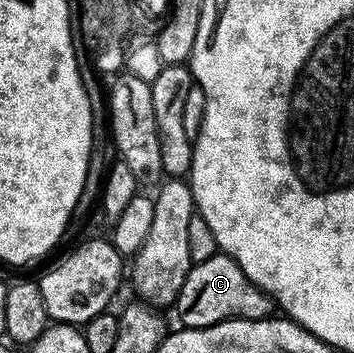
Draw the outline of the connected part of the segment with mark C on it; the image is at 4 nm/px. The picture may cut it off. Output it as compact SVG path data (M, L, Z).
M221 253L208 257L208 261L195 263L178 294L176 310L183 328L211 327L225 319L268 319L276 304L236 265L236 261Z

